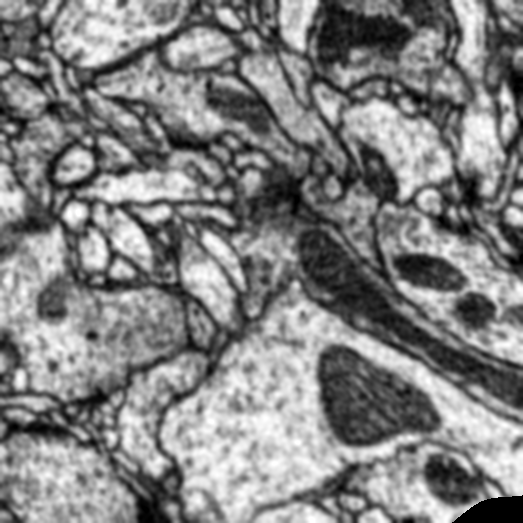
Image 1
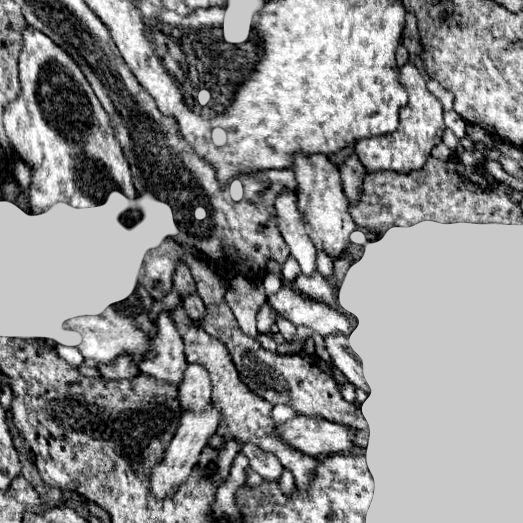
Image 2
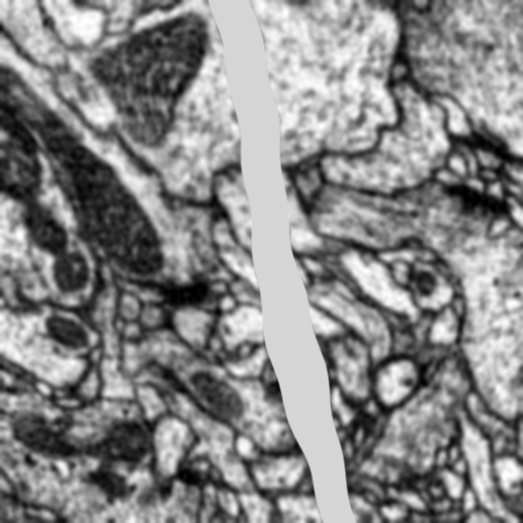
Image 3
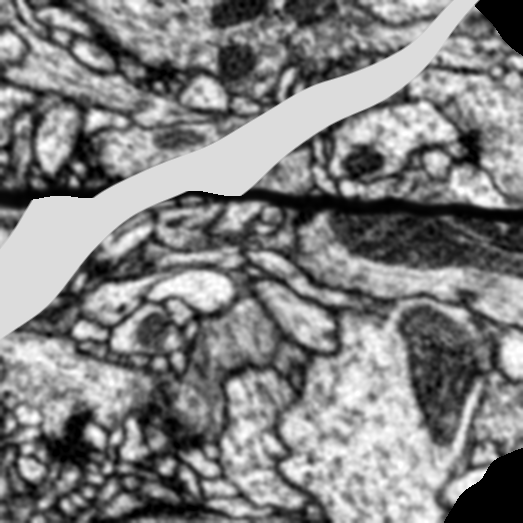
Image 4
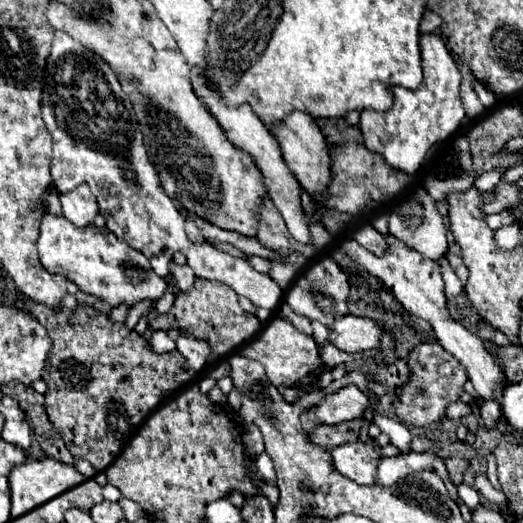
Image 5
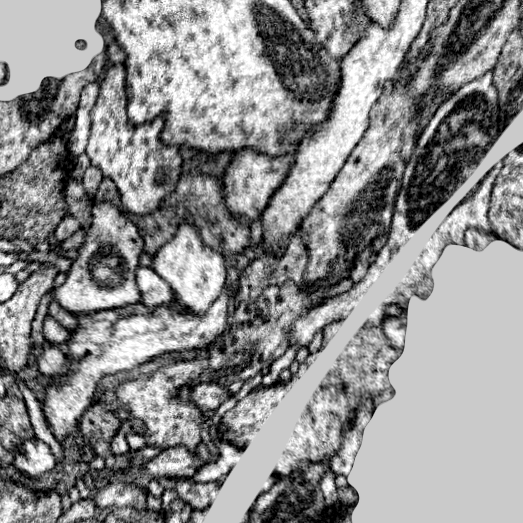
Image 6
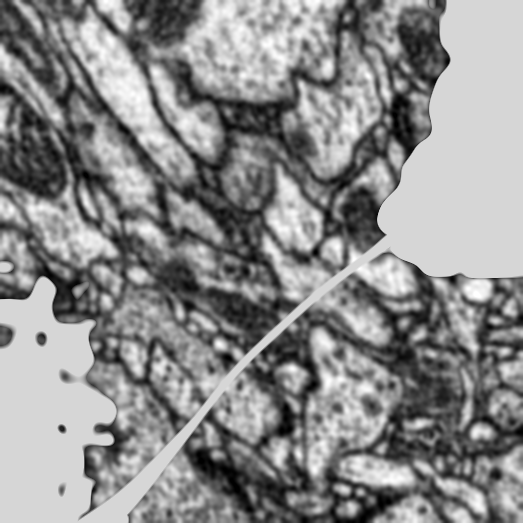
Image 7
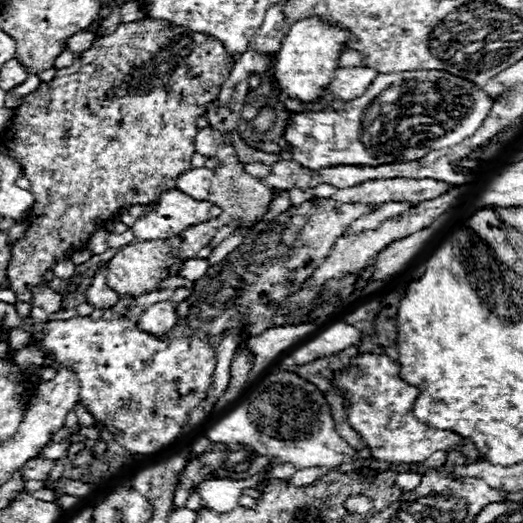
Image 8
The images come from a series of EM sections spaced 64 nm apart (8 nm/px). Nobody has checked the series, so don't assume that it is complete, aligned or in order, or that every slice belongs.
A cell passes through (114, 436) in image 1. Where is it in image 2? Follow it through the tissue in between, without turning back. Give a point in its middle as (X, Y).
(455, 123)

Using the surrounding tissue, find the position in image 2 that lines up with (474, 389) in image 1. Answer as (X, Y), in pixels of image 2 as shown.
(89, 23)

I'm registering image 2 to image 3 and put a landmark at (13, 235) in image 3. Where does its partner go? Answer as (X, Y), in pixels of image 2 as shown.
(77, 197)

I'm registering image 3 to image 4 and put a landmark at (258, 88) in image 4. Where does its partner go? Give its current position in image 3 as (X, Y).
(123, 405)

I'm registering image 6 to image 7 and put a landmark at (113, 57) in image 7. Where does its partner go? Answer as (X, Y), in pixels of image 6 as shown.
(351, 94)

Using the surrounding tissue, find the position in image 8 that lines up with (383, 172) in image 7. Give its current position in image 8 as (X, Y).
(328, 448)

